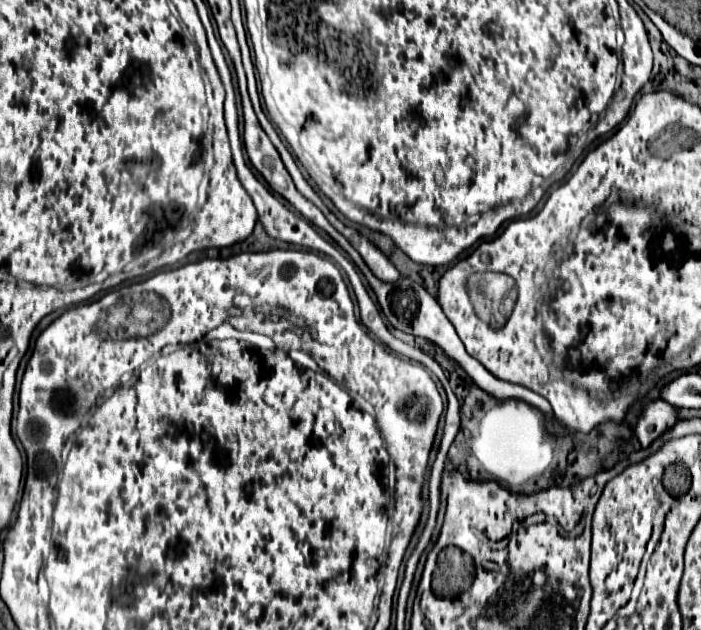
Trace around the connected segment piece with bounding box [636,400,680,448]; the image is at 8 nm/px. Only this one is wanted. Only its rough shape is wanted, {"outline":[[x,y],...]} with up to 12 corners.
{"outline":[[650,402],[636,436],[648,448],[678,422],[678,408]]}

